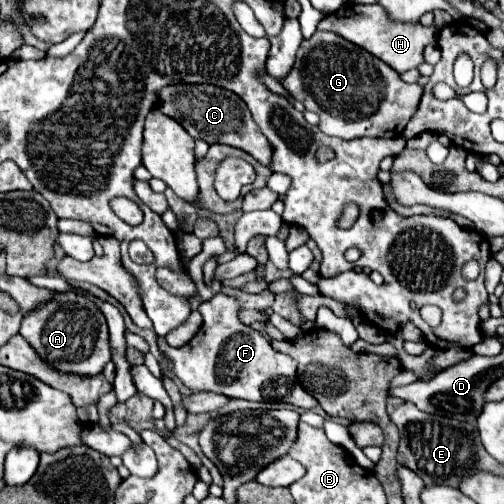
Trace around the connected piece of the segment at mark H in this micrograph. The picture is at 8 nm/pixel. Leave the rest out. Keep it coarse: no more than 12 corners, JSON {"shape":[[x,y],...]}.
{"shape":[[348,2],[328,30],[400,74],[424,62],[436,28],[392,24],[378,4]]}

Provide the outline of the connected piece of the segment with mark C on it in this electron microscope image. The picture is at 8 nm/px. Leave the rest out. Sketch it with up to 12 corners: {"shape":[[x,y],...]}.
{"shape":[[174,84],[160,110],[208,144],[270,166],[272,146],[244,100],[210,84]]}

